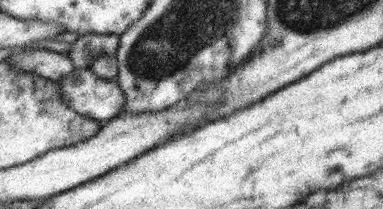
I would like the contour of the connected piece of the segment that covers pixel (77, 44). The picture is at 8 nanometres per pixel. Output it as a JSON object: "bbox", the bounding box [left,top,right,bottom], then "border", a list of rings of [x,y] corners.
{"bbox":[66,33,119,69],"border":[[[89,33],[78,36],[66,52],[74,68],[89,69],[90,63],[98,55],[114,54],[118,47],[119,37],[116,34]]]}

